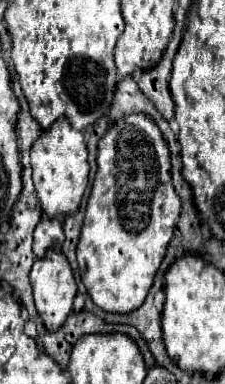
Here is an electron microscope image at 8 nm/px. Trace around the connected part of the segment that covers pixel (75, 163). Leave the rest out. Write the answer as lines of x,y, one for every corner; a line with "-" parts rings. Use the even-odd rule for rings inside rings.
61,117
61,121
55,121
51,129
43,131
43,135
31,147
31,165
33,165
33,181
35,181
37,197
45,215
67,217
69,213
77,213
89,183
85,135
81,131
75,131
69,125
69,121

